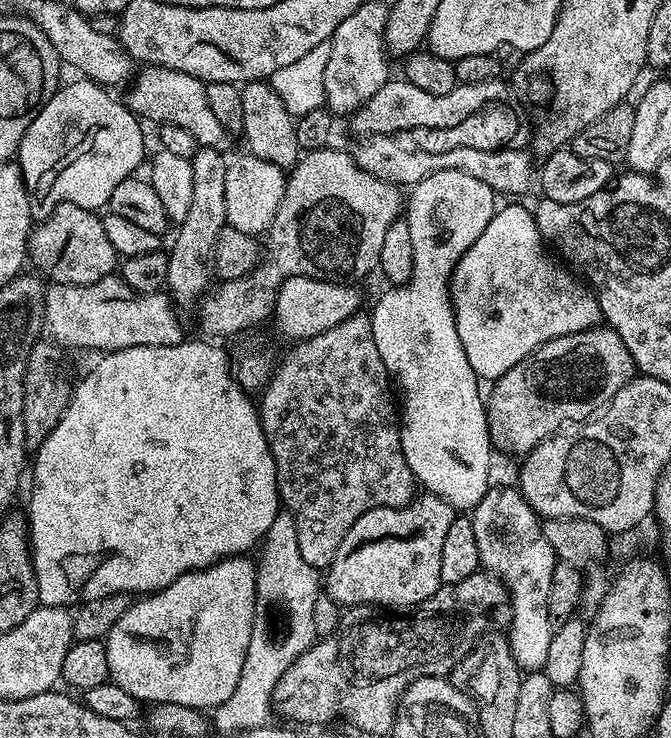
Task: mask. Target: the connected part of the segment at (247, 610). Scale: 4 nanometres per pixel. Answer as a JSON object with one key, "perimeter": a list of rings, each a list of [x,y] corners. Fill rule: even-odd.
{"perimeter":[[[241,554],[220,560],[208,568],[197,568],[179,576],[161,592],[145,595],[137,599],[140,600],[137,604],[136,601],[129,603],[126,614],[114,622],[103,639],[111,683],[122,686],[126,694],[149,705],[177,704],[211,710],[226,702],[238,686],[252,628],[258,619],[256,564],[248,559],[247,555]]]}

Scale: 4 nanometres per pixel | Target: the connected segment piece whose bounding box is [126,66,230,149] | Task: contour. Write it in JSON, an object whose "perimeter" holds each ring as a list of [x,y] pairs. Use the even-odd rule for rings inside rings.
{"perimeter":[[[157,66],[141,67],[127,85],[126,91],[127,106],[141,121],[153,120],[153,125],[156,126],[180,126],[188,131],[202,148],[223,149],[224,143],[230,139],[230,133],[210,110],[204,81],[190,74],[182,74],[182,70]]]}

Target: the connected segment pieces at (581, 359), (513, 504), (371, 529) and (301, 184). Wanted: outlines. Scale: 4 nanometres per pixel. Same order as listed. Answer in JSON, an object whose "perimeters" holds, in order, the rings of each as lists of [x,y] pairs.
{"perimeters":[[[[597,326],[554,338],[535,348],[526,359],[518,362],[518,366],[510,366],[510,370],[506,370],[506,374],[499,376],[491,385],[492,393],[486,396],[488,432],[493,441],[508,452],[532,452],[547,436],[557,435],[567,420],[583,422],[607,408],[614,394],[618,394],[618,390],[622,390],[622,386],[626,386],[637,372],[636,364],[630,358],[630,350],[626,350],[622,338],[618,338],[612,328]]],[[[492,486],[482,502],[471,509],[470,519],[474,526],[474,538],[478,542],[481,569],[505,585],[511,600],[512,622],[506,629],[506,643],[521,669],[543,669],[554,631],[548,607],[550,578],[554,575],[557,558],[550,542],[546,542],[541,517],[526,503],[519,487]]],[[[431,494],[417,495],[401,508],[375,508],[362,514],[362,518],[350,526],[346,538],[342,538],[338,554],[326,569],[326,595],[341,606],[371,604],[385,610],[408,610],[411,604],[420,606],[423,600],[431,601],[441,587],[442,545],[453,518],[454,509]]],[[[335,146],[304,152],[295,166],[287,173],[284,181],[282,202],[274,222],[270,222],[266,233],[266,251],[256,269],[242,278],[217,283],[204,293],[198,301],[200,328],[205,337],[236,336],[246,328],[260,323],[273,315],[276,294],[281,284],[291,276],[305,276],[315,280],[347,281],[348,276],[364,276],[380,263],[382,241],[386,230],[402,216],[402,192],[397,185],[378,178],[356,164],[355,155],[339,152]]]]}

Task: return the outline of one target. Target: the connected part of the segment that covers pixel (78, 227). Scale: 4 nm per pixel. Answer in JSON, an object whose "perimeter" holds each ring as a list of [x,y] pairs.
{"perimeter":[[[59,204],[33,227],[28,238],[27,259],[31,263],[33,260],[52,284],[98,282],[118,268],[118,255],[106,236],[101,217],[93,209],[73,204]]]}

